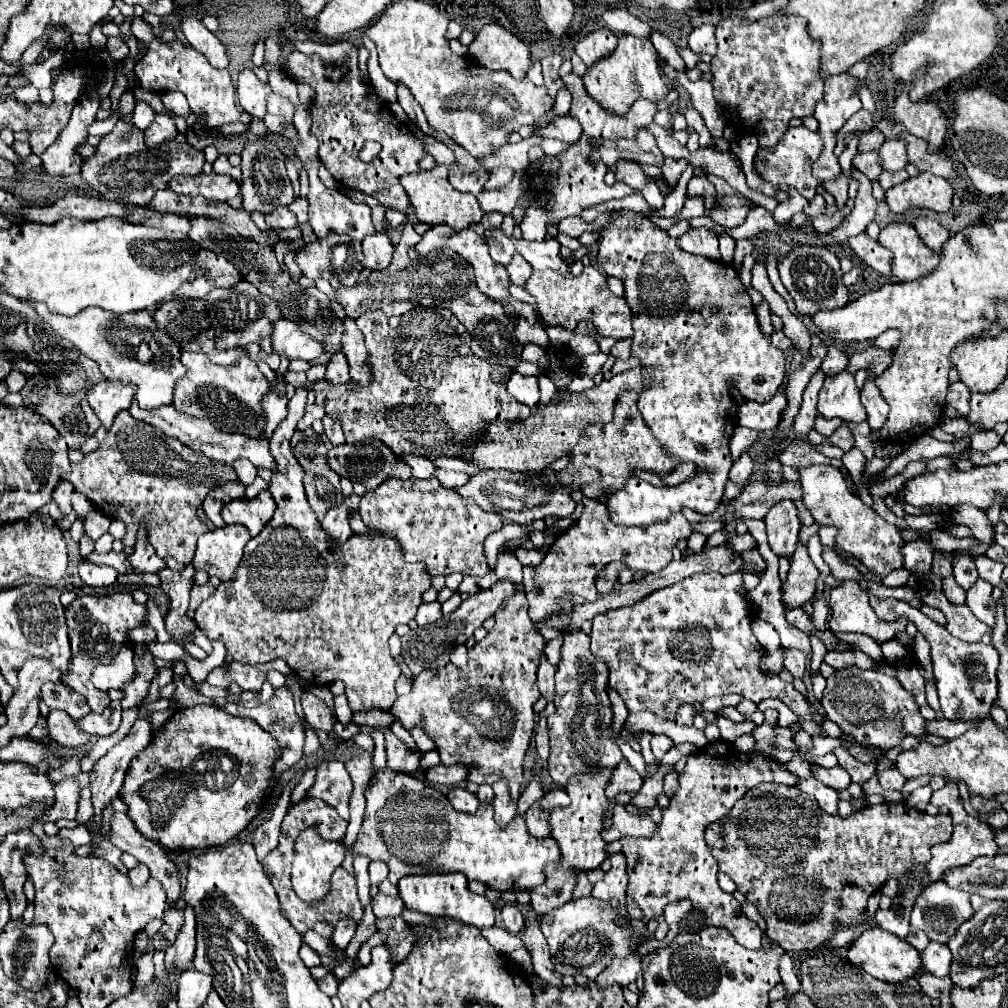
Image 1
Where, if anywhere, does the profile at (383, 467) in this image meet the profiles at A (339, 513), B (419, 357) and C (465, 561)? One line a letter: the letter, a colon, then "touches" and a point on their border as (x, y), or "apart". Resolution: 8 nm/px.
A: apart
B: touches (377, 439)
C: touches (387, 479)

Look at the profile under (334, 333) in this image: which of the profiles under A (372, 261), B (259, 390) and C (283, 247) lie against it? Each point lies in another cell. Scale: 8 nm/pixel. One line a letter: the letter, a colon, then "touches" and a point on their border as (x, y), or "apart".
A: apart
B: apart
C: touches (276, 257)

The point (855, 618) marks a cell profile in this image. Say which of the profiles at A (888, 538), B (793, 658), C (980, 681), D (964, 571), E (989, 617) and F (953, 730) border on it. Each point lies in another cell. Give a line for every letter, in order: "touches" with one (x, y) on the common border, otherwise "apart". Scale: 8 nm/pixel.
A: apart
B: apart
C: touches (881, 618)
D: apart
E: apart
F: apart

